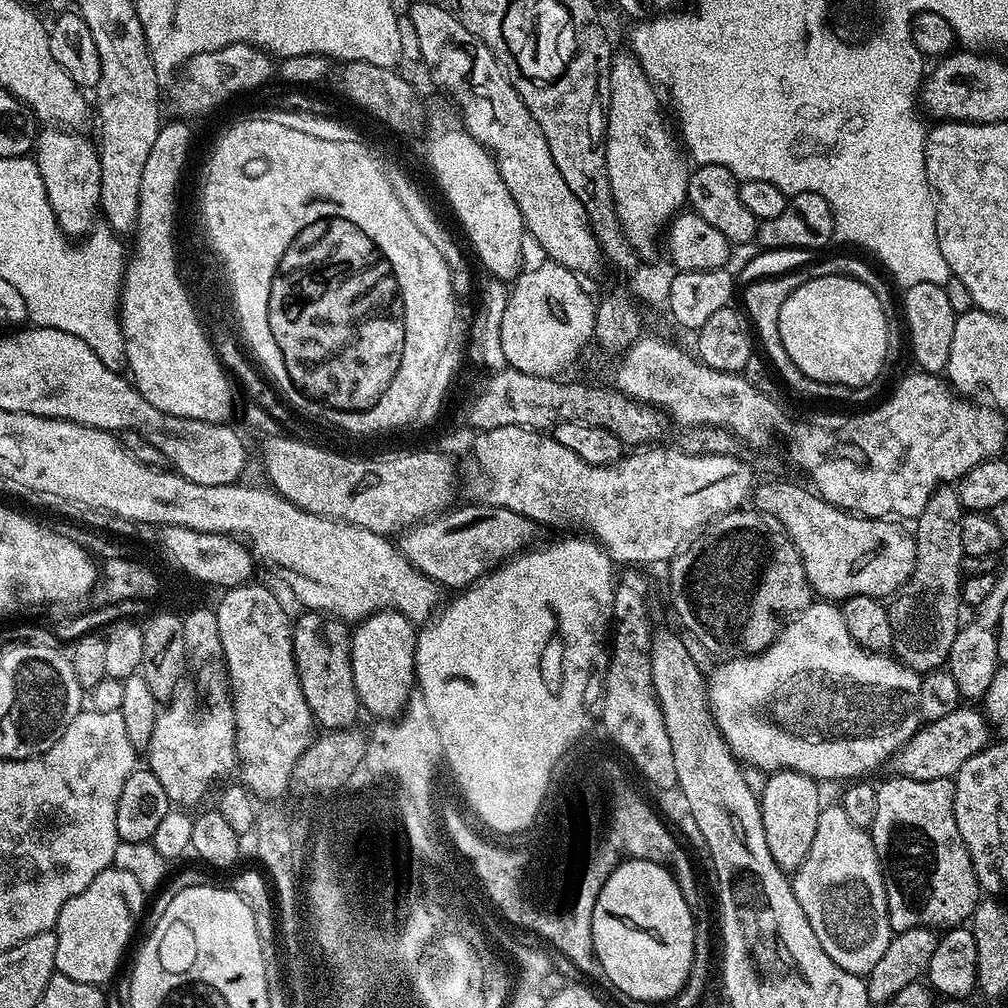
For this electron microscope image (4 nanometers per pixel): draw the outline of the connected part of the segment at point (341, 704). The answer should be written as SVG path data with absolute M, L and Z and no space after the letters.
M304 610L301 613L294 620L292 645L306 706L310 706L312 719L321 729L351 728L357 723L356 715L361 715L362 705L354 686L349 625L326 612Z

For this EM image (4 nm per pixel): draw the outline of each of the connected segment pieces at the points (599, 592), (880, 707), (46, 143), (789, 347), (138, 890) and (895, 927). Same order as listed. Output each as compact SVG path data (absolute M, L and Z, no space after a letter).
M580 534L572 535L576 536L556 540L553 544L538 549L537 552L525 551L489 572L487 576L481 576L475 584L453 595L456 597L449 604L447 601L439 615L427 621L419 629L416 637L416 684L419 695L423 696L426 706L430 706L434 726L438 726L443 759L446 764L448 760L453 774L456 775L455 787L458 791L468 795L469 801L476 804L477 811L493 823L495 828L519 827L532 815L534 802L539 793L539 783L548 775L550 758L556 757L558 747L566 742L566 738L571 738L579 731L580 724L584 724L584 720L588 718L588 707L596 704L598 695L598 670L610 657L610 648L607 643L604 645L604 639L606 641L609 639L610 621L613 619L614 562L595 540Z
M832 602L809 604L803 612L789 620L780 629L776 635L776 641L766 651L760 652L756 656L728 658L717 664L720 665L713 670L712 676L710 672L706 680L708 708L712 711L712 721L718 726L718 730L723 734L724 741L728 743L728 748L737 761L743 762L745 765L753 764L754 767L761 768L764 774L787 770L801 772L803 776L810 776L817 782L825 782L824 780L852 782L868 774L864 772L874 771L879 764L880 767L887 765L888 759L913 736L922 723L920 714L921 673L907 668L891 655L882 652L867 652L865 648L861 648L854 642L854 638L850 638L850 630L846 630L843 611Z
M48 126L36 137L36 147L34 149L34 159L38 170L42 174L42 182L46 186L46 194L50 206L56 215L58 226L63 230L64 235L69 238L80 238L92 231L94 221L100 212L100 179L102 170L100 169L100 153L97 145L92 144L84 136L79 136L79 131L65 130L60 126Z
M819 276L798 286L798 290L794 290L794 294L790 294L790 298L786 298L786 303L778 314L778 330L782 334L782 346L786 350L786 354L790 354L794 366L798 366L798 370L802 370L802 374L806 374L812 380L821 380L826 383L845 384L852 388L864 387L881 379L880 371L883 370L884 359L888 356L888 316L884 312L887 312L886 306L882 302L878 302L878 298L874 294L874 290L870 290L870 286L849 276Z
M116 867L102 870L98 878L94 878L94 882L90 882L90 886L82 890L82 894L74 894L74 898L70 898L58 914L54 929L56 972L66 978L74 978L74 982L86 982L97 986L107 985L107 980L115 974L116 967L119 966L120 959L128 948L128 939L136 928L136 919L144 912L144 899L146 899L146 893L134 875Z
M892 776L877 787L878 810L874 810L870 835L884 875L893 933L914 927L947 930L963 925L982 900L972 859L958 834L958 822L954 822L952 785L952 780L914 782Z

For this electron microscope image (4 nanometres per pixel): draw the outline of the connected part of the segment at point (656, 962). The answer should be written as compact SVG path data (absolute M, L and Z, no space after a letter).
M627 859L613 870L593 910L593 948L608 980L632 1000L668 1000L681 992L694 962L696 924L667 868Z

